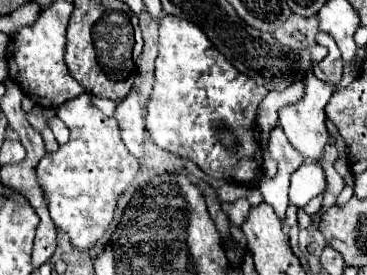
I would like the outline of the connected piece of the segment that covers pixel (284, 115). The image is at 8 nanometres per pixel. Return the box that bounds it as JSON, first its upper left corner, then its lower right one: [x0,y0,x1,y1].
[279,73,337,161]

